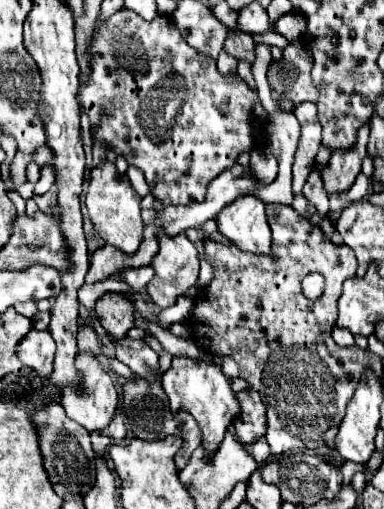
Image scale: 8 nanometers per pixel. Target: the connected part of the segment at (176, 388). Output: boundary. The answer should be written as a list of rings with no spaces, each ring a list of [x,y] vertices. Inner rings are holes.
[[[174,356],[170,370],[162,374],[162,388],[168,394],[172,412],[186,410],[194,416],[198,422],[202,434],[204,434],[204,448],[206,452],[214,452],[224,438],[224,432],[228,430],[234,416],[238,416],[240,404],[236,400],[236,394],[230,386],[230,378],[222,372],[220,366],[214,362],[188,358],[188,356]]]

